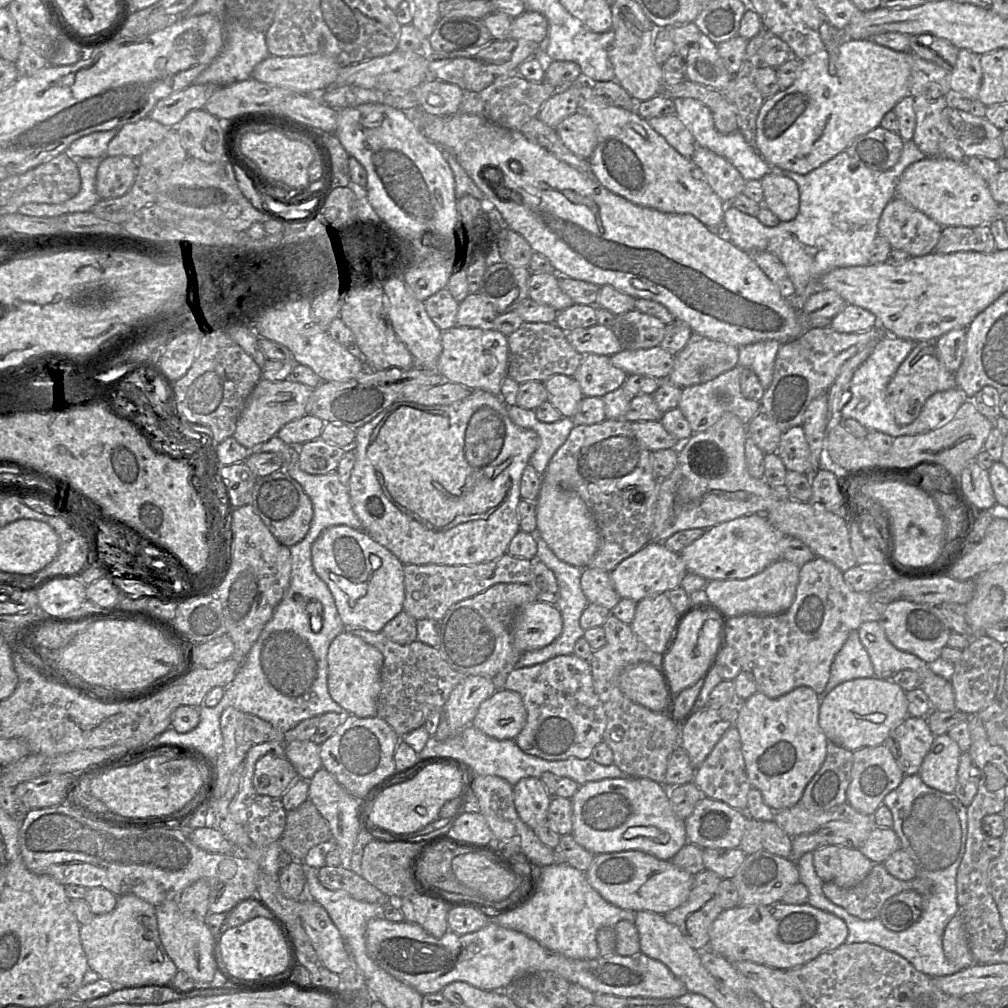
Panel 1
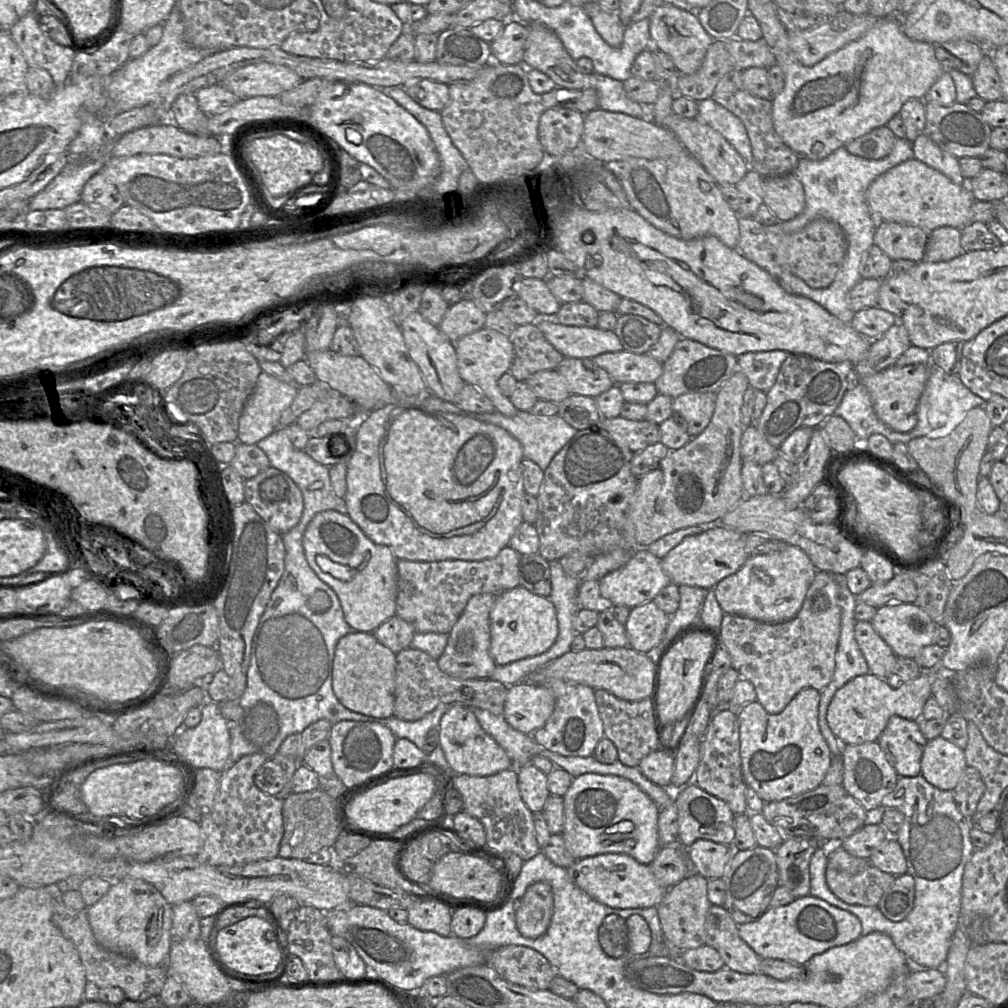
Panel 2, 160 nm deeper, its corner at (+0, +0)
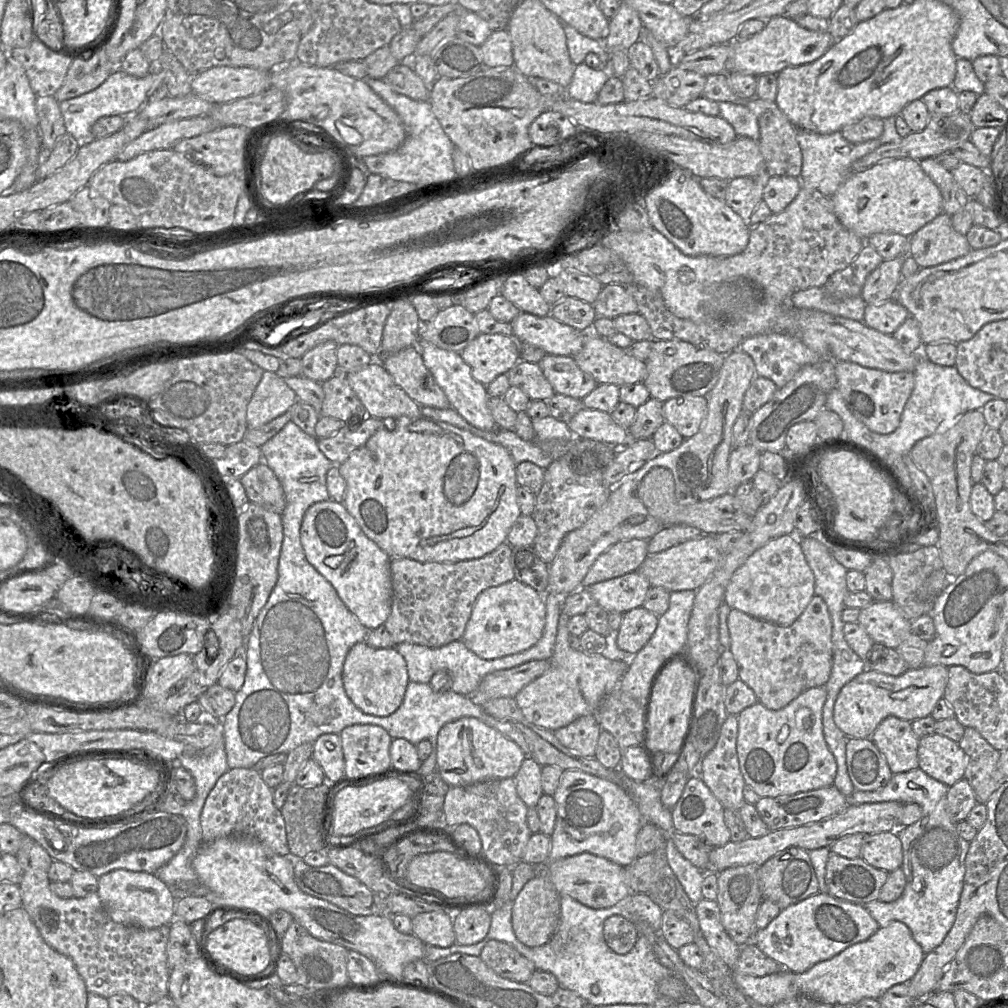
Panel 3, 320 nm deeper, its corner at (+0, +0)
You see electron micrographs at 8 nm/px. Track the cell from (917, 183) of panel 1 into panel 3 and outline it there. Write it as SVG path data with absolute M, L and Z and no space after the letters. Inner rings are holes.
M898 158L881 161L870 168L852 173L831 197L840 223L867 240L877 233L896 233L911 237L943 213L939 188L923 171L920 161Z

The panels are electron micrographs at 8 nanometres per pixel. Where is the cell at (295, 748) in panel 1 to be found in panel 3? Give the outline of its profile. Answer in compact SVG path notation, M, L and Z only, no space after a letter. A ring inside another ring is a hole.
M328 733L319 736L313 743L312 758L321 767L326 781L333 781L344 775L344 758L339 734Z

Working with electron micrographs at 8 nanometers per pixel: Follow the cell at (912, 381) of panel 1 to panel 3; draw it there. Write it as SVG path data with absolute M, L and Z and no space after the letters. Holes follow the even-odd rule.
M835 362L837 389L851 413L871 431L890 434L900 425L904 407L915 386L914 372L885 372L852 362Z

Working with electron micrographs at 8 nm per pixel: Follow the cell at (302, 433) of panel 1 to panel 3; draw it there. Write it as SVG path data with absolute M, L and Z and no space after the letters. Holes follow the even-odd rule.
M337 372L322 383L324 401L320 416L334 417L342 422L367 417L367 410L349 385L346 374Z

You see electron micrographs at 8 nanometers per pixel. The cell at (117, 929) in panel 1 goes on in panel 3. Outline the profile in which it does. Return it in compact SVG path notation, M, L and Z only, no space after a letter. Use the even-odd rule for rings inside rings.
M113 870L99 877L97 893L106 913L116 923L153 929L175 919L176 899L172 890L154 873Z

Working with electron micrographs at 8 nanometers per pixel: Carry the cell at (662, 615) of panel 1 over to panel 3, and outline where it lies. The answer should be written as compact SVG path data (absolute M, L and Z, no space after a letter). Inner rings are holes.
M643 606L623 613L621 626L610 640L612 648L627 655L635 655L652 637L658 618Z

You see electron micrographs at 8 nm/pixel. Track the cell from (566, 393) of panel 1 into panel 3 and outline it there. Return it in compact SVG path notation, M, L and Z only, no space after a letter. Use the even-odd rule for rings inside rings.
M519 360L507 373L510 386L519 387L530 400L546 400L555 392L537 363Z

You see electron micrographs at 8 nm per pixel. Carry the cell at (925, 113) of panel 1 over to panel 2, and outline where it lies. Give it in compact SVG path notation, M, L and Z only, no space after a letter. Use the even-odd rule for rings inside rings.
M924 133L920 134L912 143L915 159L929 167L938 170L956 184L966 184L961 173L959 160L942 150Z

